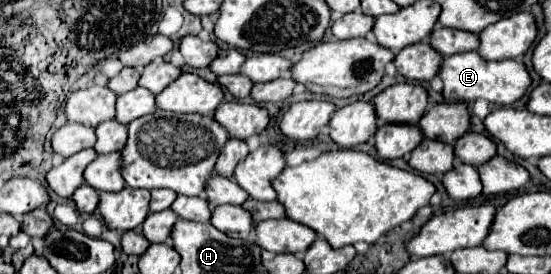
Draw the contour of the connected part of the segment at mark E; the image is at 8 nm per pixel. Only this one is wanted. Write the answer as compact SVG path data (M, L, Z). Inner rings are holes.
M461 52L447 56L441 64L439 76L443 80L443 96L447 102L473 102L477 98L485 98L493 104L513 104L517 102L527 88L531 86L531 76L527 66L521 60L485 60L479 52Z

